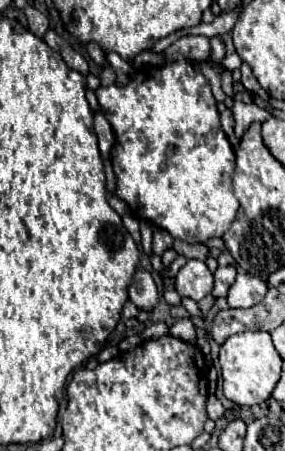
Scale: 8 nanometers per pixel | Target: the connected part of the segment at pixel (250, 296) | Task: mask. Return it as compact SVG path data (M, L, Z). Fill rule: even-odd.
M239 272L235 282L229 288L227 304L229 308L251 308L263 300L267 294L267 282L263 282L259 276Z

